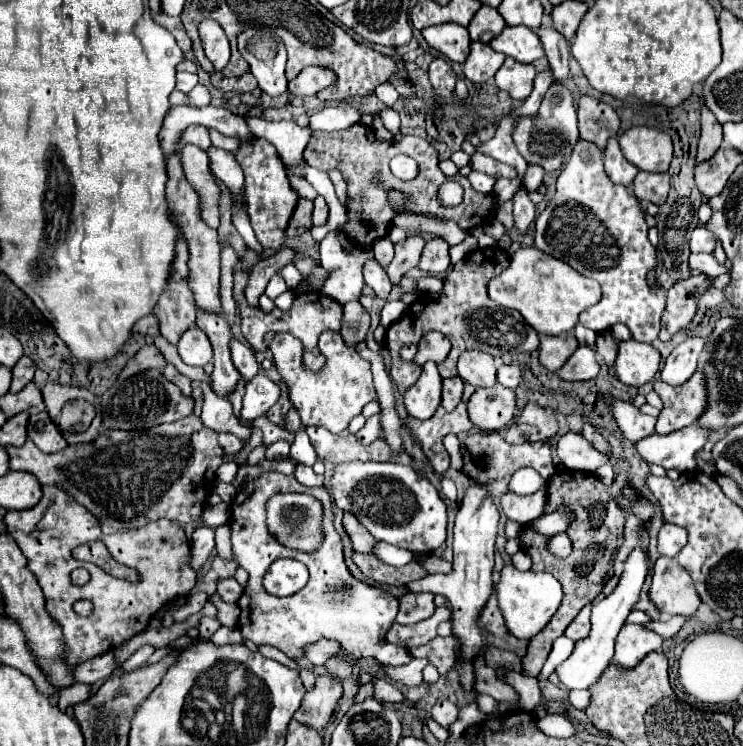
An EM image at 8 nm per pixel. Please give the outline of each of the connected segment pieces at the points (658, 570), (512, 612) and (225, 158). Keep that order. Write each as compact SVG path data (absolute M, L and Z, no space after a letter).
M665 556L655 562L649 600L671 616L693 616L701 604L689 572L675 558Z
M505 566L501 570L501 582L497 584L497 602L505 616L509 634L519 640L531 640L539 630L543 630L549 624L551 616L557 612L561 598L561 584L551 574L535 574L531 570L519 572L515 566Z
M211 146L207 150L207 154L211 160L211 172L227 186L227 190L231 194L239 196L243 190L243 170L235 162L235 156L231 152L219 150L215 146Z

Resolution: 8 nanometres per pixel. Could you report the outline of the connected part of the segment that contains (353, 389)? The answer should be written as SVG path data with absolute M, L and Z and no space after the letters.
M325 331L319 337L319 351L327 358L327 368L319 374L313 374L303 368L303 344L297 338L283 338L283 332L275 334L269 348L273 352L275 366L289 388L291 402L297 408L305 426L323 426L329 432L339 434L347 430L349 422L361 414L367 402L375 398L371 364L363 360L355 348L346 346L339 332Z

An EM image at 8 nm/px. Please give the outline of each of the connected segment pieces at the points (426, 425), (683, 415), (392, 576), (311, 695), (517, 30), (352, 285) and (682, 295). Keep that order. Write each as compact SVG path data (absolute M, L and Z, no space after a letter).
M463 402L453 412L447 412L443 406L439 406L433 418L429 418L429 420L407 418L405 424L415 434L417 442L423 446L435 472L439 472L439 474L443 474L449 468L449 454L443 446L443 438L449 432L465 434L473 426L467 416L467 404L463 404Z
M697 370L681 386L669 386L661 380L653 382L653 390L661 396L665 404L657 418L657 434L671 434L689 424L695 424L699 416L707 410L707 384L703 370Z
M355 554L353 562L359 566L359 570L373 582L377 584L387 584L387 586L401 586L409 580L419 580L423 576L427 576L427 570L417 564L411 562L407 566L395 568L395 566L387 566L381 560L377 560L373 554Z
M329 674L317 676L315 686L305 694L299 710L295 712L295 720L315 730L325 728L341 696L343 696L343 686L339 678L329 676Z
M505 26L503 32L489 42L489 46L523 64L533 64L545 54L537 34L525 26Z
M329 232L319 246L321 266L331 270L331 276L323 286L323 294L331 296L339 304L357 300L363 288L361 268L367 258L373 258L373 250L355 246L355 254L347 254L341 246L337 232Z
M697 274L687 280L679 280L669 288L667 308L661 322L659 340L669 342L677 332L685 330L697 312L699 296L713 284L711 276Z

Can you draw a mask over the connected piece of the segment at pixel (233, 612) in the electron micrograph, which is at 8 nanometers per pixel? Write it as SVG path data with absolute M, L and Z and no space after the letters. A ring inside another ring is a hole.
M215 594L211 600L213 600L213 604L215 604L217 610L219 610L217 620L219 620L223 626L235 628L235 626L237 626L237 618L239 618L239 606L237 606L237 604L225 604L217 594Z

